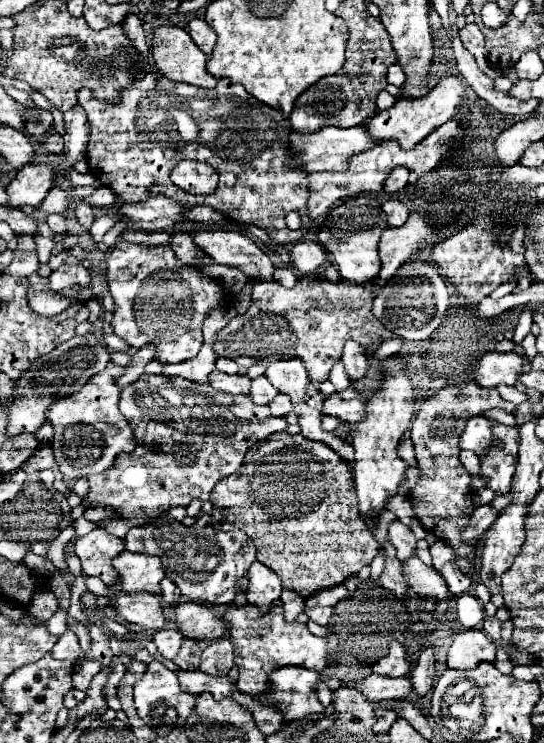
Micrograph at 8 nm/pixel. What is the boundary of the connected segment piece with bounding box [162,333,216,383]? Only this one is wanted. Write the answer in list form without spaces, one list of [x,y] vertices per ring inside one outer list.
[[[204,333],[204,345],[200,349],[200,353],[194,359],[176,363],[176,365],[166,365],[162,375],[166,377],[186,377],[190,381],[200,381],[200,383],[208,383],[210,373],[216,367],[216,353],[214,353],[214,341],[216,341],[216,333]]]

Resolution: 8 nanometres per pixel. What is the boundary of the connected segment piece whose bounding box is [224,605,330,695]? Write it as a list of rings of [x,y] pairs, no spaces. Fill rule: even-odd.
[[[254,605],[228,609],[224,615],[228,623],[228,637],[234,645],[234,663],[240,669],[240,677],[236,681],[238,691],[250,695],[262,695],[270,689],[272,671],[286,665],[300,665],[312,671],[322,673],[328,667],[330,651],[328,641],[324,637],[312,635],[304,623],[288,623],[282,615],[278,615],[278,607],[272,607],[266,615],[256,613]]]

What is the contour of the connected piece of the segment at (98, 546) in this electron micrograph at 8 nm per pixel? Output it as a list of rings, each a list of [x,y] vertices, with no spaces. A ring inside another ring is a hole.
[[[94,529],[74,541],[74,553],[80,557],[82,569],[88,575],[100,577],[106,585],[114,585],[120,575],[112,565],[112,559],[124,551],[124,541],[108,535],[102,529]]]

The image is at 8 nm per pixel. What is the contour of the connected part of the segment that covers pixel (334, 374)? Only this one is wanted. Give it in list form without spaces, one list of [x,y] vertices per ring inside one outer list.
[[[336,361],[334,367],[332,367],[332,371],[330,371],[330,383],[336,387],[336,391],[346,389],[346,387],[352,383],[352,381],[348,379],[348,375],[346,375],[346,371],[344,371],[344,367],[342,367],[340,361]]]

